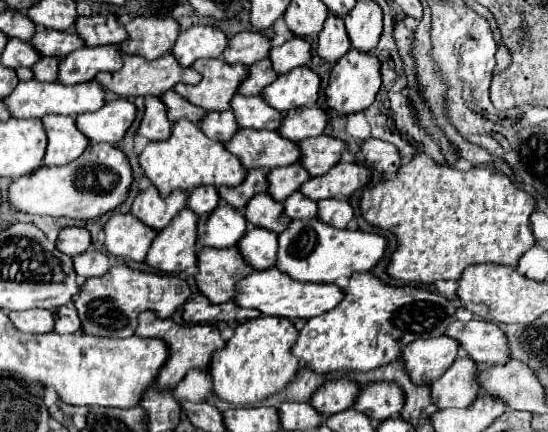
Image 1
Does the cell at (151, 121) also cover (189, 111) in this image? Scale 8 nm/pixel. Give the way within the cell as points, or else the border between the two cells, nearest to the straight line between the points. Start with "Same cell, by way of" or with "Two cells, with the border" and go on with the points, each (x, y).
Two cells, with the border (159, 97), (161, 103), (164, 103), (165, 115), (168, 117), (168, 120), (171, 120), (173, 123)

